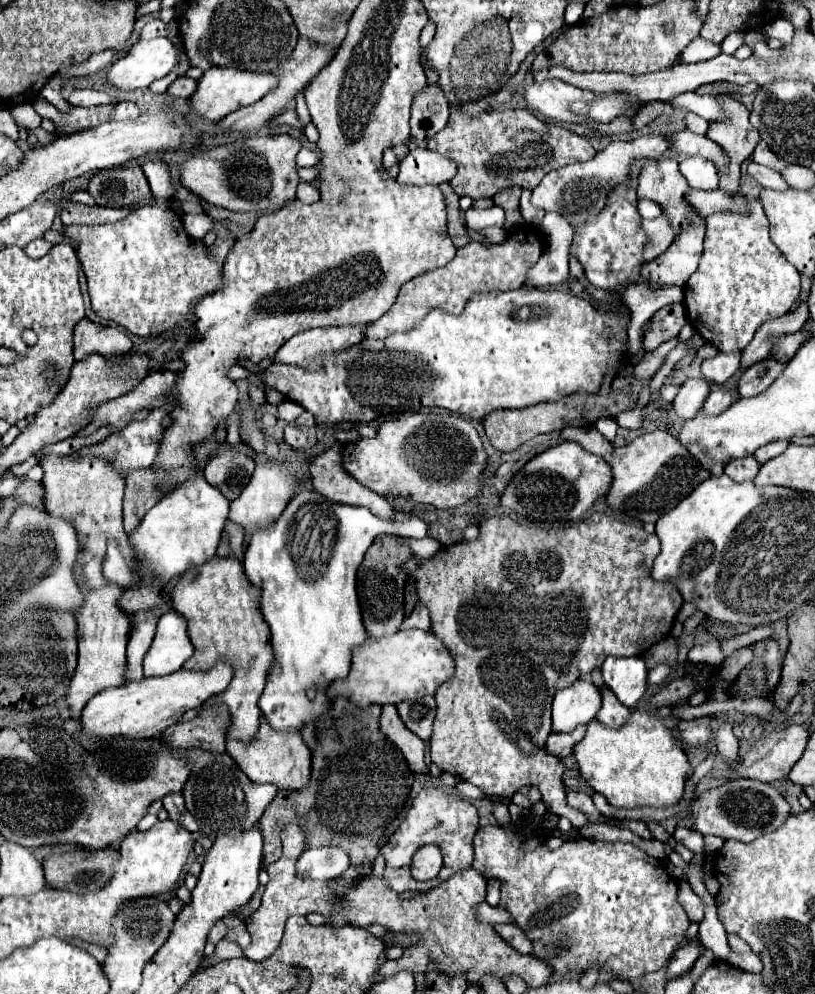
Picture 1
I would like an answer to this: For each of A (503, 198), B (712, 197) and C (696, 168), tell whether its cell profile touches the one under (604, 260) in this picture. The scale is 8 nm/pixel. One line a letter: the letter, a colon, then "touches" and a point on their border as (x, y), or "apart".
A: apart
B: apart
C: apart

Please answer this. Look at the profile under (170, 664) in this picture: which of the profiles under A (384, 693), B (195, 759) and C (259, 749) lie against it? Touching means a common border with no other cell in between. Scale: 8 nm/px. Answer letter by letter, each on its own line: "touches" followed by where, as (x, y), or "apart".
A: apart
B: apart
C: apart

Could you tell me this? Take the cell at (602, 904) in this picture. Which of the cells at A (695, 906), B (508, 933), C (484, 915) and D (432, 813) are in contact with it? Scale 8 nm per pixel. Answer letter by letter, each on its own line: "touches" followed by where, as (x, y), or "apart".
A: touches (684, 910)
B: touches (524, 935)
C: touches (506, 911)
D: touches (472, 845)

